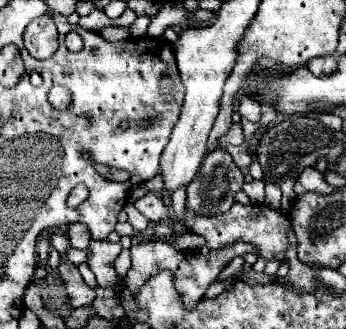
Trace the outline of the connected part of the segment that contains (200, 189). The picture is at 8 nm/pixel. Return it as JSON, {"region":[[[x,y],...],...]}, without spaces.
{"region":[[[216,148],[208,152],[196,178],[186,188],[186,194],[188,194],[186,210],[198,216],[216,216],[216,214],[228,212],[234,204],[234,194],[242,188],[242,184],[244,184],[244,176],[240,168],[232,162],[232,156],[224,148]]]}

